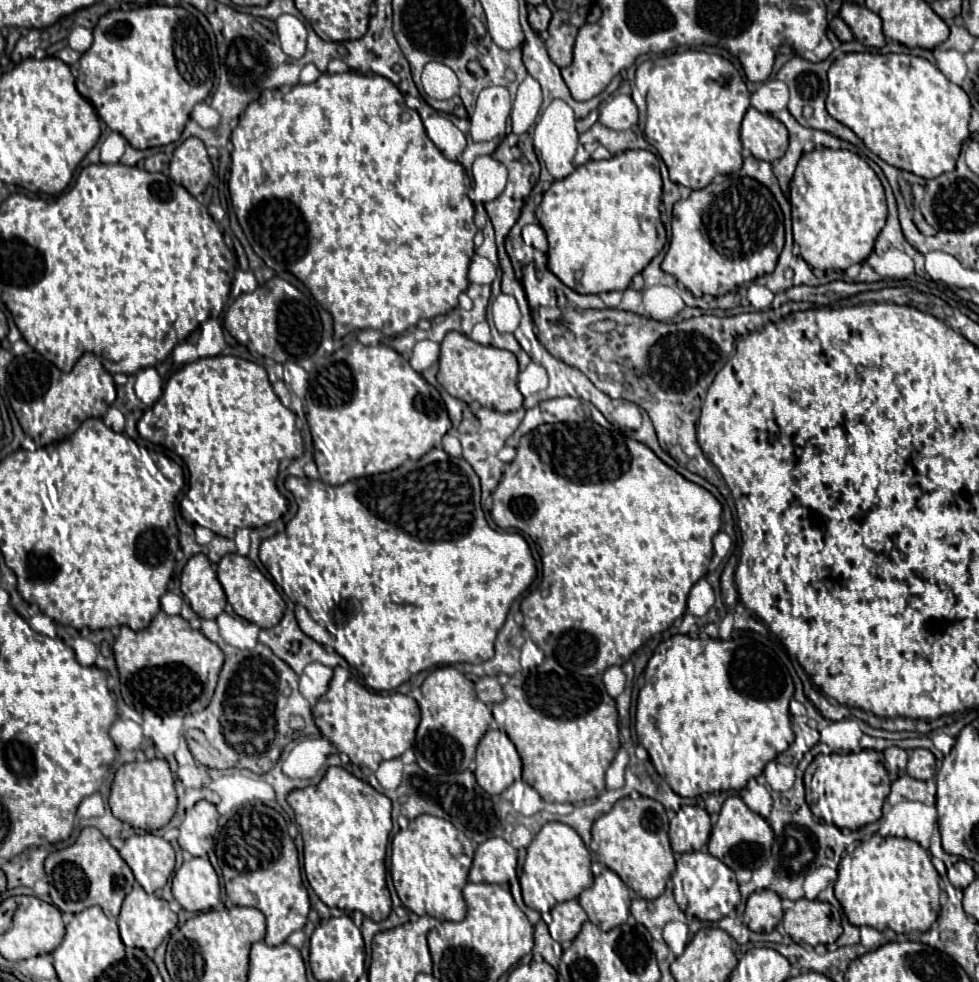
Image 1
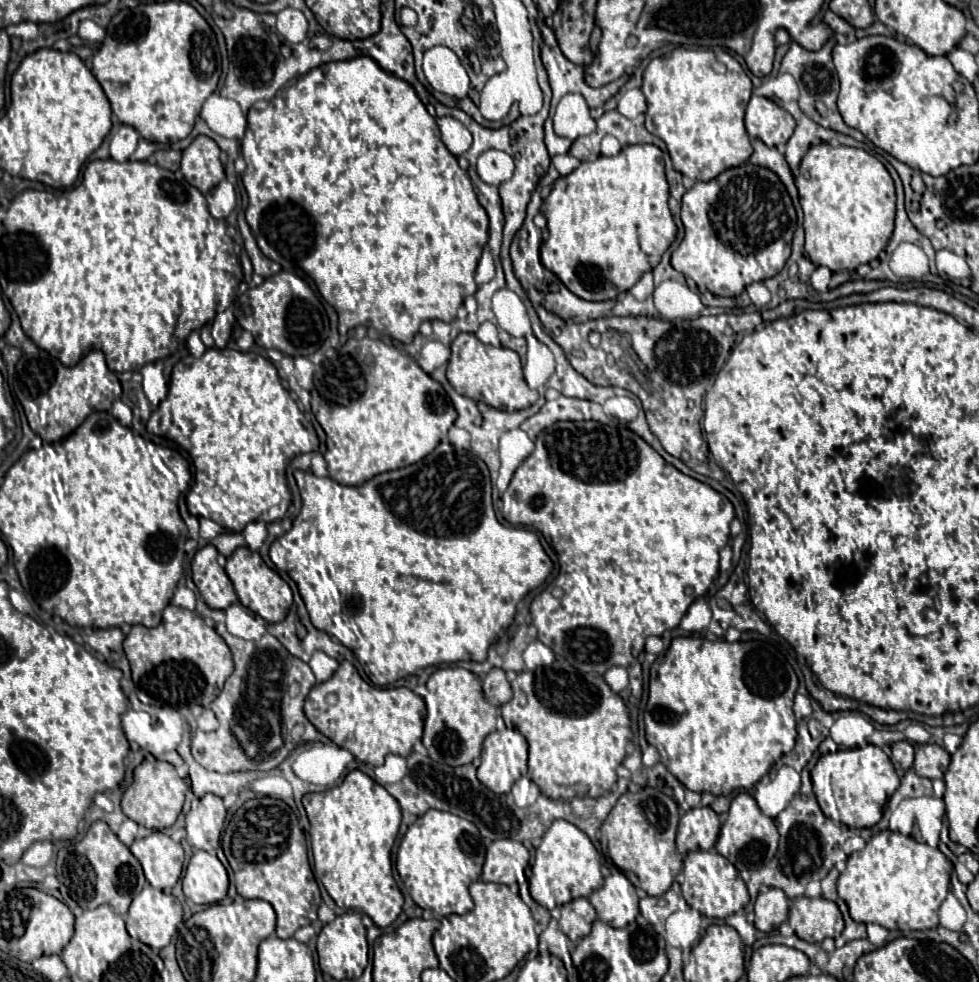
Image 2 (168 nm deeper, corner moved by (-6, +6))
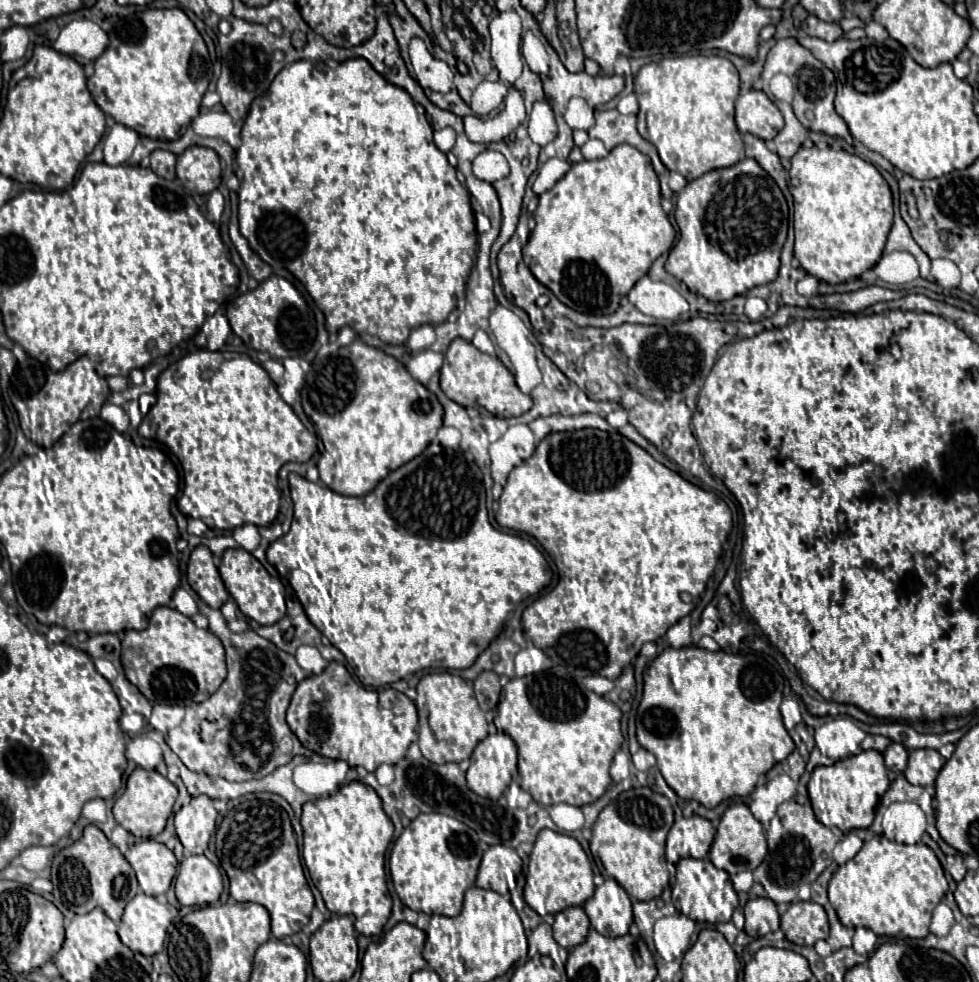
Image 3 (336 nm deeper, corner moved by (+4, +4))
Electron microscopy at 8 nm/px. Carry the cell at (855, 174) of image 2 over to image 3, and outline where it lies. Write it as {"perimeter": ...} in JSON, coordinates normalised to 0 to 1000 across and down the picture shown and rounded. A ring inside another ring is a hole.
{"perimeter":[[[817,151],[809,159],[809,171],[807,179],[813,181],[815,189],[807,189],[809,202],[811,202],[811,236],[813,236],[813,251],[811,261],[815,263],[817,271],[834,281],[836,285],[842,285],[846,289],[864,287],[868,283],[876,283],[883,275],[891,273],[897,263],[901,261],[905,240],[911,232],[911,196],[901,181],[901,177],[885,163],[880,163],[874,157],[866,157],[860,151]]]}

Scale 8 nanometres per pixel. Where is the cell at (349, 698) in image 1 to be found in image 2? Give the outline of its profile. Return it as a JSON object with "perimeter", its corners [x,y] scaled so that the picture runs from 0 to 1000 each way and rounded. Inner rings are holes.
{"perimeter":[[[349,672],[337,692],[327,695],[317,703],[311,715],[311,727],[325,745],[347,762],[358,764],[364,774],[388,780],[392,778],[394,768],[419,770],[423,756],[431,752],[435,717],[427,707],[413,699],[378,699],[355,672]]]}

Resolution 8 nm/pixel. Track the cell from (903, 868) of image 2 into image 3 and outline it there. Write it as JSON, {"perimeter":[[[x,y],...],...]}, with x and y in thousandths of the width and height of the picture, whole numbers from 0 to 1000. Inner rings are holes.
{"perimeter":[[[891,851],[880,866],[860,880],[846,900],[846,914],[862,943],[889,945],[895,953],[946,955],[952,927],[968,908],[964,886],[946,859],[917,859]]]}

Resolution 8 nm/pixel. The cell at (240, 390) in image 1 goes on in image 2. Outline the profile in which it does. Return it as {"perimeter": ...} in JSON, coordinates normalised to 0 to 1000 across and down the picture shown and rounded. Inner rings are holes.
{"perimeter":[[[212,354],[204,365],[198,363],[190,363],[188,367],[184,367],[174,383],[174,395],[172,395],[172,405],[168,406],[162,413],[154,421],[154,424],[149,432],[151,440],[161,443],[170,444],[174,442],[175,448],[184,452],[196,466],[200,481],[198,483],[198,492],[194,500],[190,504],[190,513],[193,521],[201,526],[208,526],[219,530],[221,534],[225,534],[227,538],[239,540],[239,542],[247,542],[249,536],[253,532],[259,530],[268,530],[268,532],[282,532],[286,527],[290,527],[294,515],[296,515],[296,499],[292,495],[292,475],[296,464],[306,464],[306,462],[315,462],[315,460],[323,460],[327,454],[327,448],[323,444],[323,440],[317,440],[313,436],[313,426],[311,422],[304,418],[304,411],[296,405],[294,397],[286,391],[282,373],[274,367],[268,365],[266,360],[259,358],[245,358],[245,356],[237,356],[237,354]]]}

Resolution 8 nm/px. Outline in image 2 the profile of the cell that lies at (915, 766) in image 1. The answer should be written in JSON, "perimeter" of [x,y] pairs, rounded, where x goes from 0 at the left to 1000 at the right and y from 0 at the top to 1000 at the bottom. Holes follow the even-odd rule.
{"perimeter":[[[940,758],[940,760],[936,760],[934,786],[938,790],[950,792],[950,794],[962,792],[968,778],[970,778],[970,768],[962,760],[958,760],[958,758]]]}

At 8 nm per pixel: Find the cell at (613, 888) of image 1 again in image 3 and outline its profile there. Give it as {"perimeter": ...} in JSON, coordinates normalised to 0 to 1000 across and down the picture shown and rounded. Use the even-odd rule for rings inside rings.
{"perimeter":[[[619,894],[605,914],[599,916],[597,929],[603,941],[617,953],[637,953],[646,941],[646,919],[639,906],[627,896]]]}

